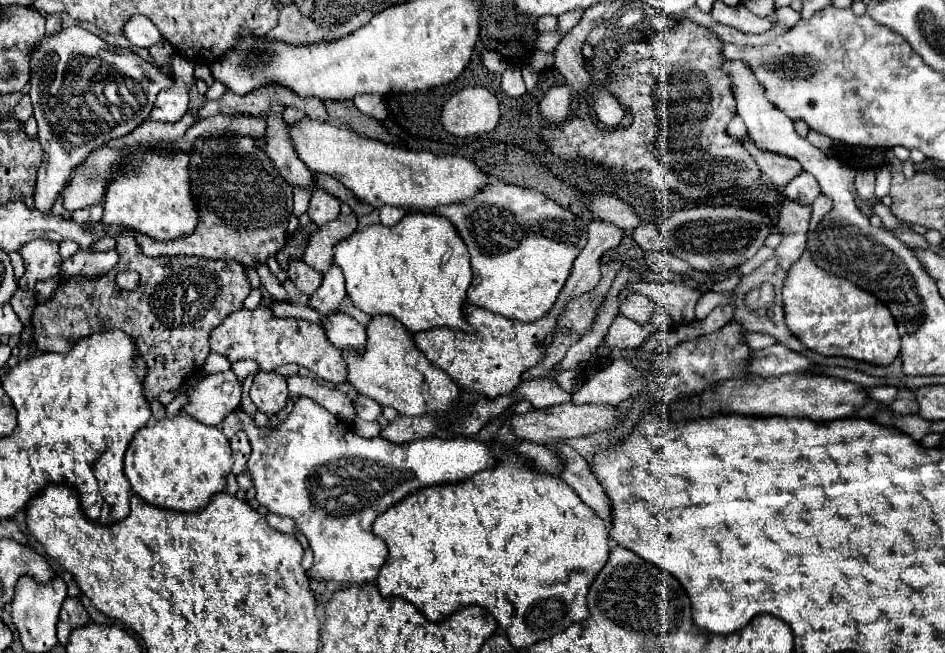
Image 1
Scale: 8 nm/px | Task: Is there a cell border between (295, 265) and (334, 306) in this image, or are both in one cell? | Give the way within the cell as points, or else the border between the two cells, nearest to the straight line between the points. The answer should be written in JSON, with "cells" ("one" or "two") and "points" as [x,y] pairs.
{"cells":"two","points":[[311,296],[312,294],[315,294],[318,291],[318,288],[320,288],[320,286],[322,285],[323,273]]}

